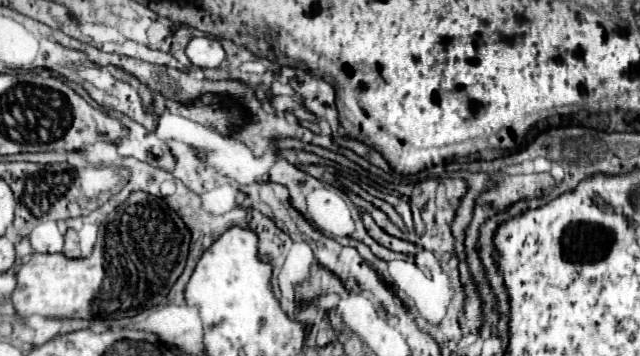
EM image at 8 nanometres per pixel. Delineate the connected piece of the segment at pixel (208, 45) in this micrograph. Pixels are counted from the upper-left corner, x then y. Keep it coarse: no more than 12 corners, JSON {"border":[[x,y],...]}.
{"border":[[190,40],[186,56],[198,68],[220,68],[226,52],[218,40]]}

